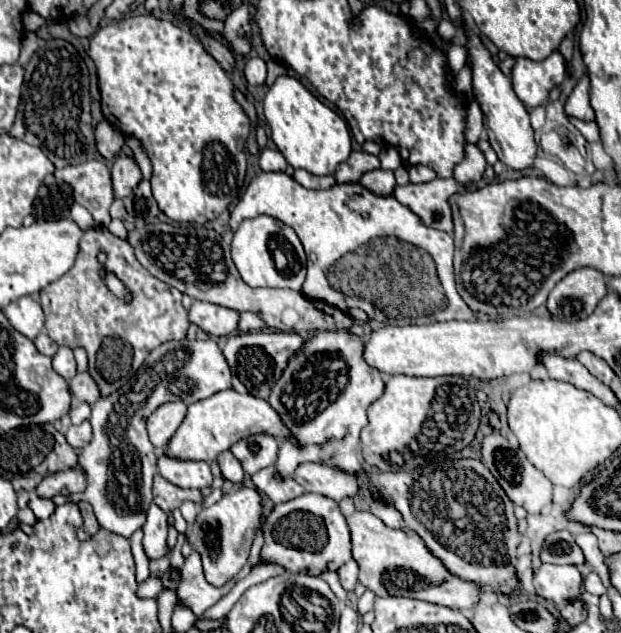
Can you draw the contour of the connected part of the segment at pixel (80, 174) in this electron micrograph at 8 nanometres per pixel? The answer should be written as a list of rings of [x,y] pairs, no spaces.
[[[99,160],[81,162],[75,166],[56,169],[57,181],[65,182],[73,189],[73,200],[85,206],[97,226],[109,226],[109,206],[113,202],[111,172]]]

